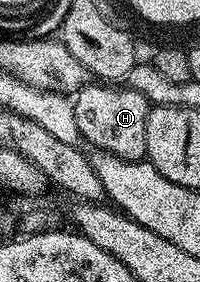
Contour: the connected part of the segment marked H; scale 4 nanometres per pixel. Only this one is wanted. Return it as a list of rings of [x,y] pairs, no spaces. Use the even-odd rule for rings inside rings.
[[[91,81],[81,87],[72,99],[79,136],[94,146],[95,152],[106,151],[128,161],[146,159],[148,145],[148,117],[151,103],[144,93],[125,85],[111,85],[106,81]]]

